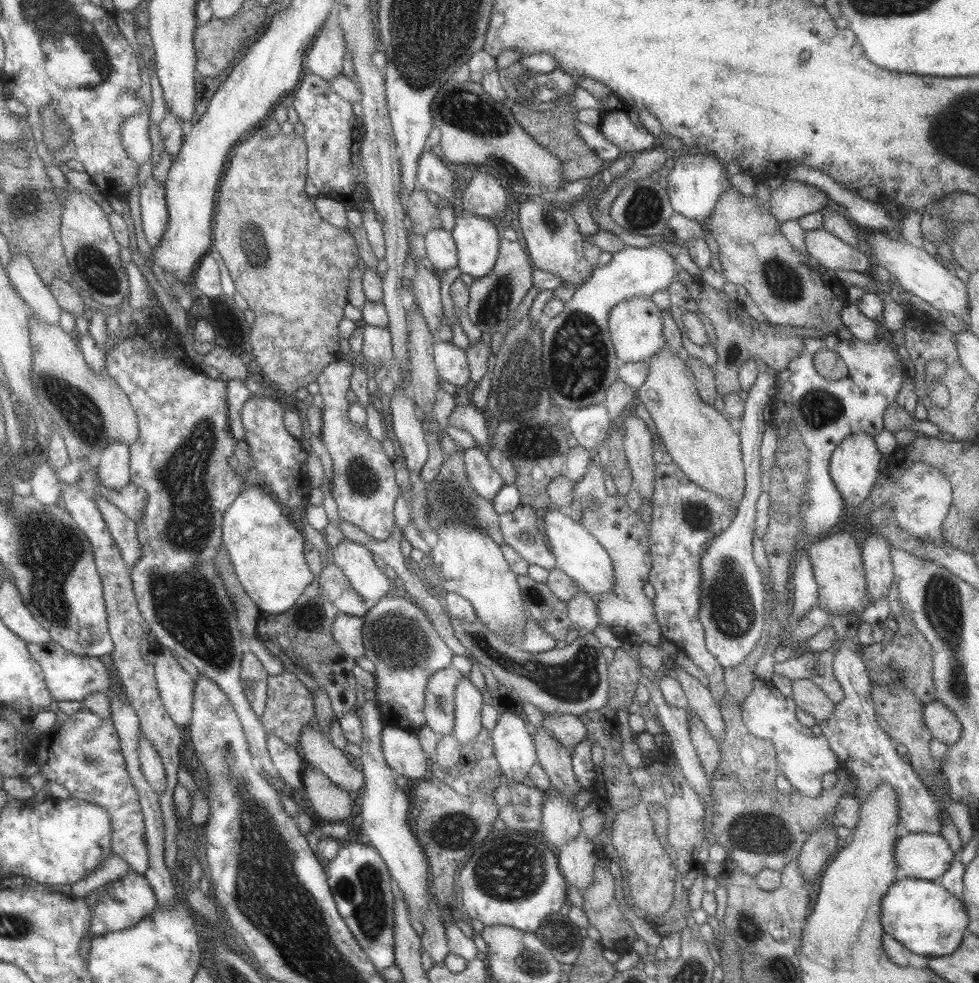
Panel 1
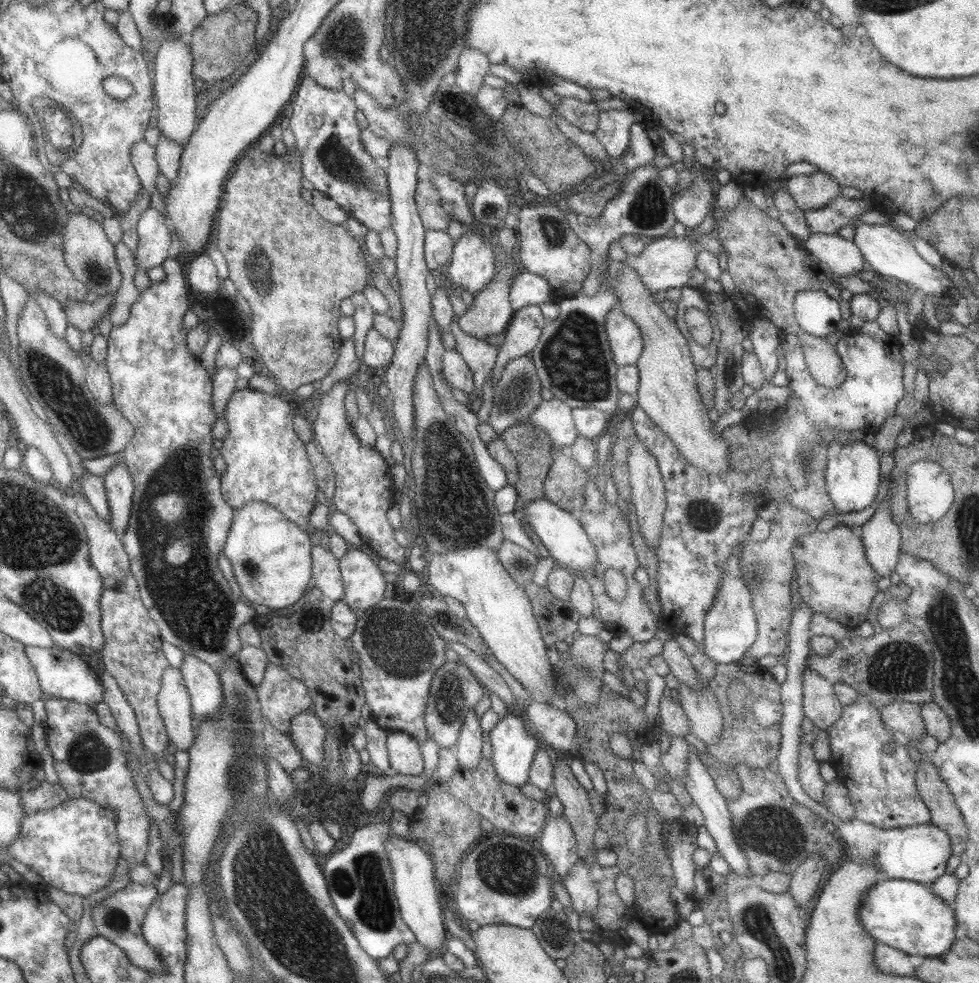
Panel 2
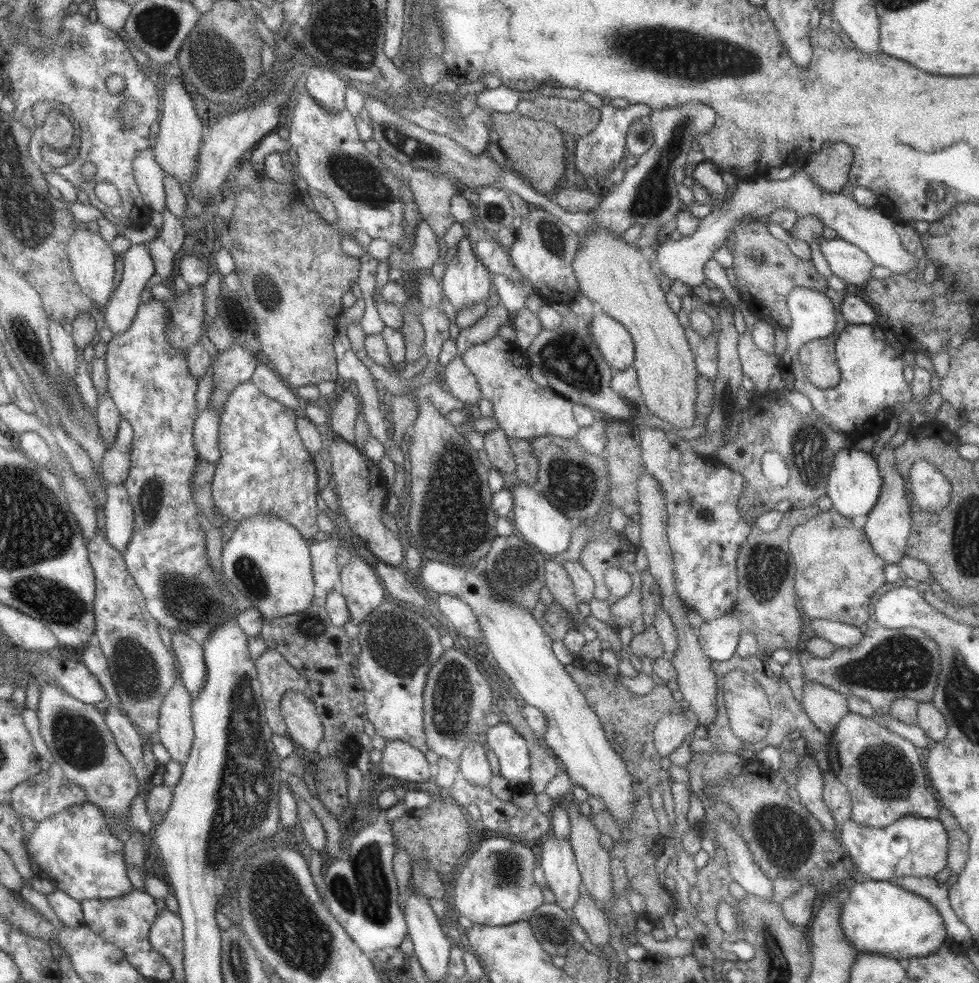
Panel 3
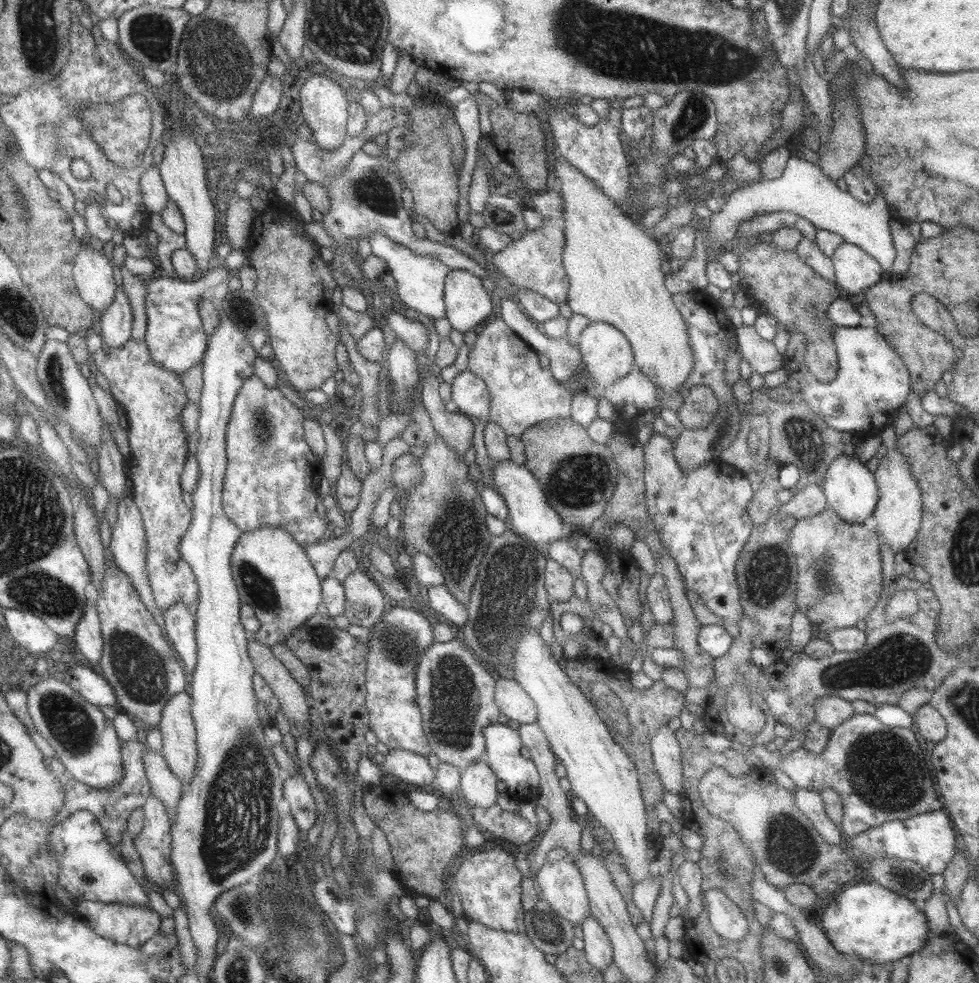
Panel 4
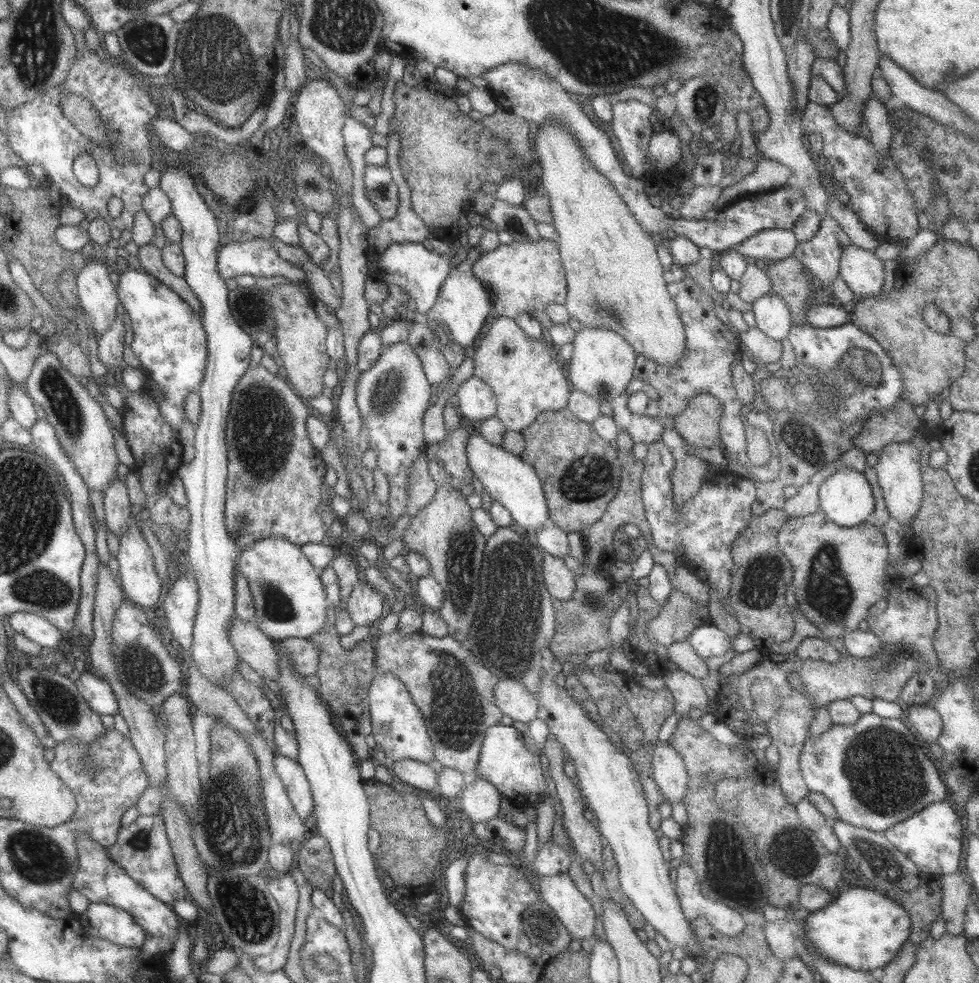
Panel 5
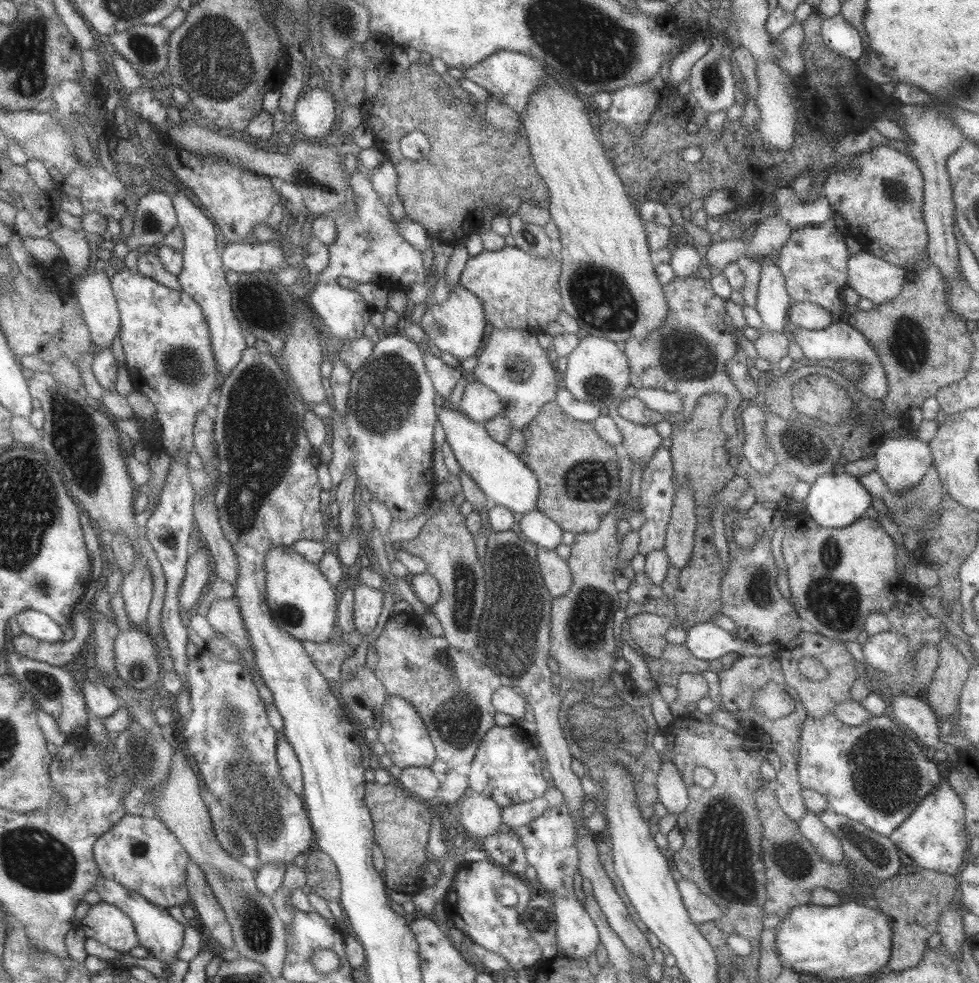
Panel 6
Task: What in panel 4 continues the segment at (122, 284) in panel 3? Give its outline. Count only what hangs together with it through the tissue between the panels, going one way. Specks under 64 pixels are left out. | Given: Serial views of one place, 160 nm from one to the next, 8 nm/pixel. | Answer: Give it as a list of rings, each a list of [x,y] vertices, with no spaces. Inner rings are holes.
[[[119,289],[114,302],[99,315],[99,335],[108,350],[121,348],[130,341],[131,320],[129,301],[123,289]]]

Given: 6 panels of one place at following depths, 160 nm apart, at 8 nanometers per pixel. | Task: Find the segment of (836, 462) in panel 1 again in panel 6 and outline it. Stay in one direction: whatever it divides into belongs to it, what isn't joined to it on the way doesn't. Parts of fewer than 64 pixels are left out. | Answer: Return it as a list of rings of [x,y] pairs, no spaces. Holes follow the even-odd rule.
[[[844,471],[822,474],[810,484],[810,489],[803,501],[802,511],[806,512],[817,526],[823,528],[843,528],[863,516],[865,509],[874,499],[863,488],[857,477]]]

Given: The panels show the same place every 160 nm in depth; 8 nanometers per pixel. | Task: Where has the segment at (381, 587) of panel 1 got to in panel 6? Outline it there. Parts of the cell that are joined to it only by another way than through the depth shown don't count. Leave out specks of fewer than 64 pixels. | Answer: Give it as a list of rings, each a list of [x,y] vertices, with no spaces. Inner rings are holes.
[[[363,584],[354,588],[352,618],[354,629],[360,635],[369,635],[375,628],[383,605],[383,595],[381,590]]]

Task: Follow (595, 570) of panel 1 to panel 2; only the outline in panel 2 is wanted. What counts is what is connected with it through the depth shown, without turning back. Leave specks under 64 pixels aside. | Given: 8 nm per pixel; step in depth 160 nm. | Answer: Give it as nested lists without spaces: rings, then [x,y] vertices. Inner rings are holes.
[[[544,497],[528,501],[523,510],[527,524],[537,534],[537,538],[546,548],[549,557],[552,557],[556,565],[563,566],[571,572],[591,572],[595,564],[596,556],[591,541],[587,538],[576,514],[565,512],[556,504],[549,502]]]

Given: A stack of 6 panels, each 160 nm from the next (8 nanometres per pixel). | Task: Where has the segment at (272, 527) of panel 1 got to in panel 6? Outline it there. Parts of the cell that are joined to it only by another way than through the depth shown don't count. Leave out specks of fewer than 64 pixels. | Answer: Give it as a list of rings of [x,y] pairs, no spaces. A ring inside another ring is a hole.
[[[275,546],[265,555],[264,571],[263,594],[273,622],[293,639],[315,643],[329,641],[336,625],[339,590],[327,582],[318,566],[307,562],[291,546]]]

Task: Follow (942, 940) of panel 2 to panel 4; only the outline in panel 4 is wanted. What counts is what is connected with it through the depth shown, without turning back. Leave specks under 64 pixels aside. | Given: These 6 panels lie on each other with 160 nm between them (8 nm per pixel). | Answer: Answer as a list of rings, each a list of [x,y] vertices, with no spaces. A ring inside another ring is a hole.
[[[874,882],[847,885],[830,899],[820,921],[825,936],[839,954],[855,956],[867,964],[890,965],[905,961],[928,938],[928,926],[921,904]]]

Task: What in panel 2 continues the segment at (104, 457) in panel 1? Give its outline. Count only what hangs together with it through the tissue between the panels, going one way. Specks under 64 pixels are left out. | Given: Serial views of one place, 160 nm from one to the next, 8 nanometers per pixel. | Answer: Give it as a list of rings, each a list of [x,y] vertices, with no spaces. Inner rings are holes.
[[[121,457],[117,464],[108,469],[103,478],[110,514],[108,523],[121,537],[127,528],[131,514],[133,481]]]

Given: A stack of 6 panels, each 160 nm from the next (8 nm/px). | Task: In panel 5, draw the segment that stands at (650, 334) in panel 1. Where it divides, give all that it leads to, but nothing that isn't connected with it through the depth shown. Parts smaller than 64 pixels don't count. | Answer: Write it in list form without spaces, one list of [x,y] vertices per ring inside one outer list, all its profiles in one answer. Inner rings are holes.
[[[581,327],[574,334],[572,346],[571,356],[564,365],[572,390],[583,392],[599,403],[610,403],[625,391],[633,377],[636,352],[622,336],[603,328]]]

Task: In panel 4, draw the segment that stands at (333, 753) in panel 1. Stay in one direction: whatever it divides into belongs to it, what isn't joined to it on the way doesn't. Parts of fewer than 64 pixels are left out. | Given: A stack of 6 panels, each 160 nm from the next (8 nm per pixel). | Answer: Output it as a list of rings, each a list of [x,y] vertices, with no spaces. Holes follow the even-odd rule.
[[[247,633],[247,636],[247,655],[253,669],[278,699],[281,713],[285,715],[293,731],[305,731],[305,734],[309,734],[311,726],[307,718],[310,713],[307,712],[301,684],[293,680],[281,662],[271,654],[269,646],[255,642],[251,633]]]

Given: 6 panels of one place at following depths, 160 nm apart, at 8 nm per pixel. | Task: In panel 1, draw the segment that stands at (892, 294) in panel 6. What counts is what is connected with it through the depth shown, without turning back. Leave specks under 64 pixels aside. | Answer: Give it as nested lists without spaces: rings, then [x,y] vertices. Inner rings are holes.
[[[821,229],[808,230],[804,234],[807,253],[817,260],[822,269],[865,272],[869,258],[853,246],[845,244],[830,232]]]

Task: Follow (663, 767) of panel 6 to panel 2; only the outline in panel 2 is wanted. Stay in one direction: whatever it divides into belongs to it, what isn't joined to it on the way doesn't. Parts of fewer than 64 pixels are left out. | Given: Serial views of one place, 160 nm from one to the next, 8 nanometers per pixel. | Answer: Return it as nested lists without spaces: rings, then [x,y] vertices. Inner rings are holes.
[[[666,687],[659,701],[658,717],[661,722],[661,732],[658,730],[658,734],[659,736],[666,734],[671,740],[689,733],[689,719],[685,716],[680,703],[677,703],[677,700],[673,701],[670,694],[671,690]]]

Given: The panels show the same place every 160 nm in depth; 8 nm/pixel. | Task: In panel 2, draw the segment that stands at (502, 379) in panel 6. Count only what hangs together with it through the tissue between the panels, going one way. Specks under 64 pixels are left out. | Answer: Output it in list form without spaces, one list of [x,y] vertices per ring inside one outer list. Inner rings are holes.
[[[451,321],[449,332],[456,342],[455,350],[463,357],[472,372],[474,391],[482,390],[487,376],[497,358],[498,345],[491,340],[475,338],[465,334],[456,322]],[[552,398],[551,400],[542,400],[537,407],[535,407],[529,414],[525,417],[522,422],[524,424],[534,424],[546,432],[555,446],[560,446],[561,448],[568,448],[574,443],[577,438],[578,432],[574,427],[574,422],[572,419],[571,409],[567,404]]]

